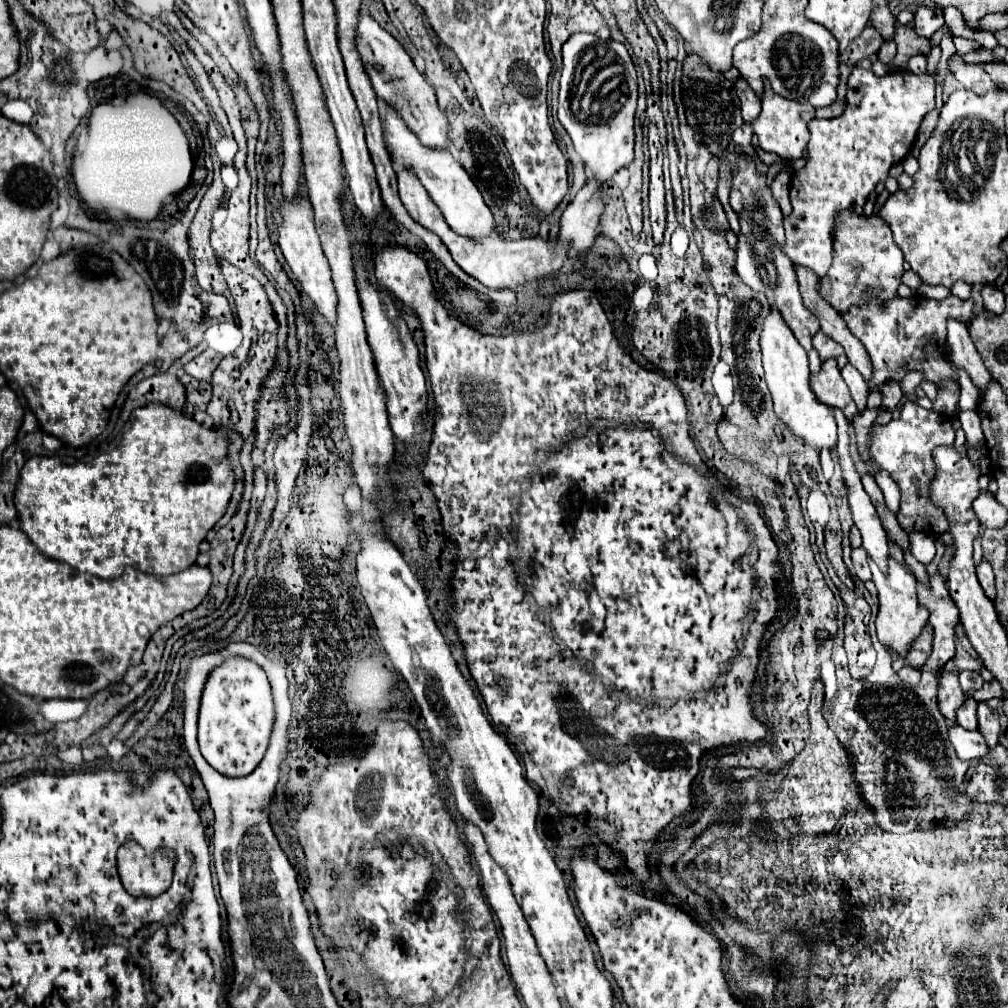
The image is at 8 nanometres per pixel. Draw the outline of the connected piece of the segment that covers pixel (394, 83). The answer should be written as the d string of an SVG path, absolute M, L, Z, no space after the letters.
M361 14L359 26L357 26L357 48L359 48L365 70L371 78L371 84L373 84L373 90L377 92L377 96L399 112L399 116L405 120L405 124L419 136L419 140L425 146L445 148L445 140L449 138L447 116L437 106L435 90L417 72L417 68L415 68L411 56L405 52L405 48L389 32L385 32L371 16L365 16L365 14Z

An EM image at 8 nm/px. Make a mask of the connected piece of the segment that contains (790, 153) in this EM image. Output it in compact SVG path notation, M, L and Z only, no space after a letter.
M765 82L765 90L761 94L761 104L763 104L763 110L753 120L753 132L759 138L759 146L765 152L771 152L771 154L781 156L783 160L787 160L787 158L793 158L793 160L801 158L803 156L803 150L805 150L805 146L809 142L807 124L815 118L815 108L811 104L787 100L787 98L775 94L769 88L769 82Z

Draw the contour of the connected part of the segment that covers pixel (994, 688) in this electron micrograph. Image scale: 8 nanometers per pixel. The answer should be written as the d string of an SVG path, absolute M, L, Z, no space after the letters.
M991 680L991 682L985 682L979 690L969 692L969 696L975 698L977 702L983 702L989 698L1003 698L1003 690L1001 690L1001 684L997 680Z

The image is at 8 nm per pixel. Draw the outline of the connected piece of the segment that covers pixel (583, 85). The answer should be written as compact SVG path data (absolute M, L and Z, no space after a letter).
M577 32L563 44L563 74L559 90L559 120L571 136L577 154L587 166L587 176L599 182L611 180L611 176L633 162L635 144L635 110L637 110L637 72L625 44L615 40L599 40L591 32Z

